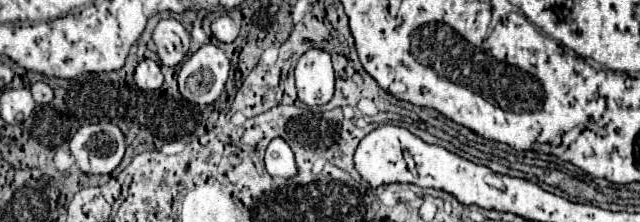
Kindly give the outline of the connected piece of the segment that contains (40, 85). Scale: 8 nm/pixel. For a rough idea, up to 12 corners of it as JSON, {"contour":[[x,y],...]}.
{"contour":[[45,82],[31,86],[35,102],[53,100],[53,90]]}

